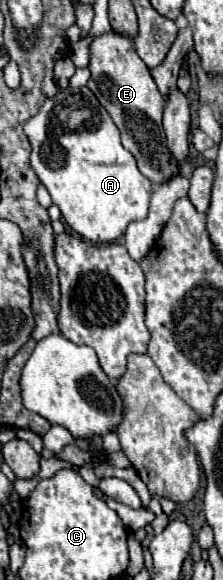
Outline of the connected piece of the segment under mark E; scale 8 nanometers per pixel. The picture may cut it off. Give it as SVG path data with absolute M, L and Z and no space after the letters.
M106 31L94 37L90 43L88 69L90 91L114 119L116 127L122 133L122 145L136 157L142 175L146 175L152 183L162 183L174 177L178 173L178 167L170 159L170 151L166 147L166 137L162 129L164 97L160 95L150 75L150 69L134 51L132 39L126 39L116 31Z

